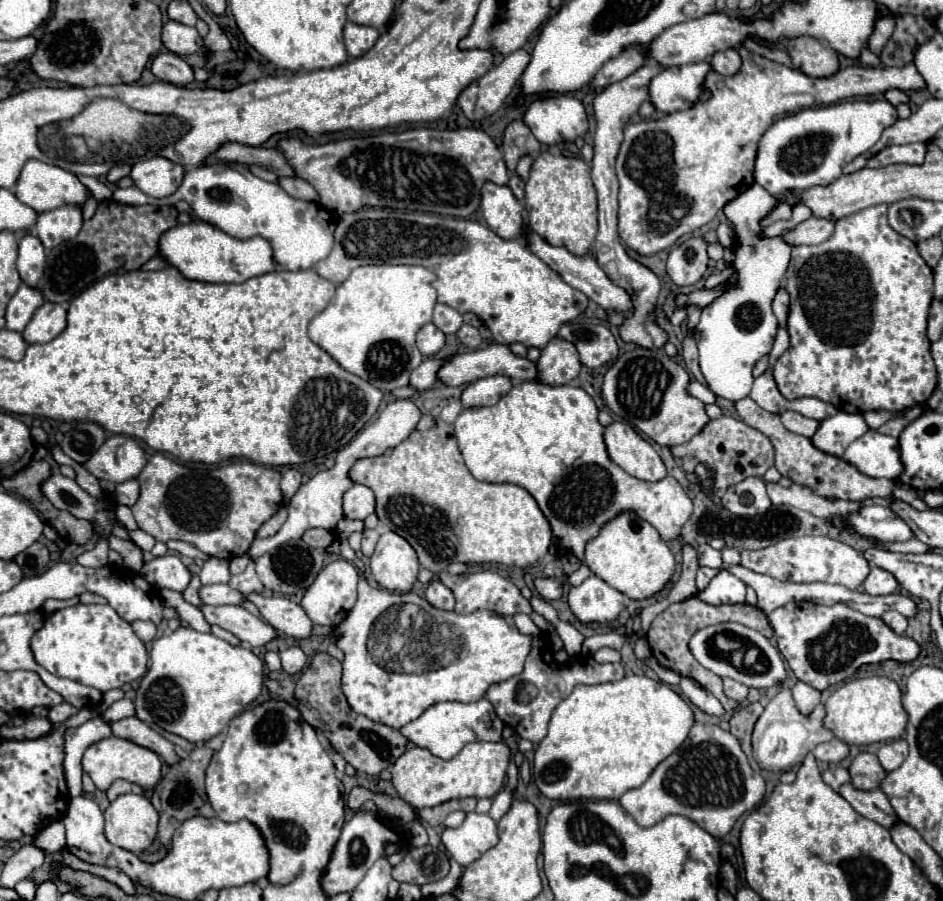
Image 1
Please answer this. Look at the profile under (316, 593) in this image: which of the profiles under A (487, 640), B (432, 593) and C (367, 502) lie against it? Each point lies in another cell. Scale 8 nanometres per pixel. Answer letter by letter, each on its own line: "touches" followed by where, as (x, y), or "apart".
A: touches (353, 605)
B: apart
C: apart

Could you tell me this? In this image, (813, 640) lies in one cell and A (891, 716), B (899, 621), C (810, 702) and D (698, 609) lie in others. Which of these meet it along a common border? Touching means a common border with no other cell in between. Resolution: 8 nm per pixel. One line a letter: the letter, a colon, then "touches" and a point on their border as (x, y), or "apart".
A: touches (838, 684)
B: touches (890, 627)
C: touches (812, 686)
D: touches (770, 627)

